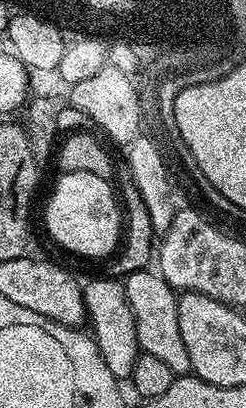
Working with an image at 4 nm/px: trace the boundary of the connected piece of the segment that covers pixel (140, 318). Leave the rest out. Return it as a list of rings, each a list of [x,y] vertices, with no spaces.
[[[155,269],[139,270],[127,275],[122,285],[130,312],[134,312],[134,328],[138,332],[138,344],[143,353],[155,356],[169,366],[173,376],[184,376],[192,369],[186,344],[182,344],[182,332],[178,332],[177,291]]]

